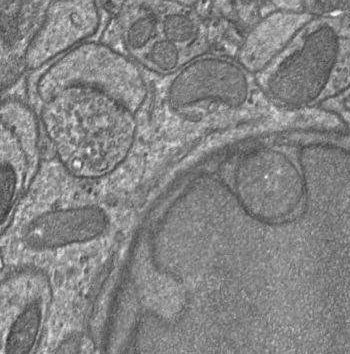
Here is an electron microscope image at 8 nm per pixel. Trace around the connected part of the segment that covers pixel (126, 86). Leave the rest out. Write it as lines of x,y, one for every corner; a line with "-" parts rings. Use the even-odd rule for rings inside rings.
85,43
69,52
43,75
38,84
38,91
43,101
48,103
64,89
77,85
99,89
132,115
146,95
146,88
137,68
101,43

